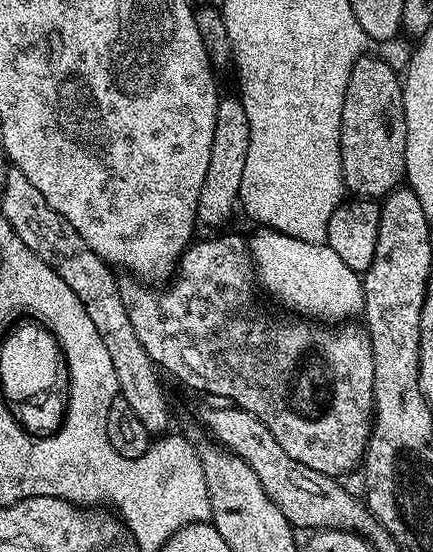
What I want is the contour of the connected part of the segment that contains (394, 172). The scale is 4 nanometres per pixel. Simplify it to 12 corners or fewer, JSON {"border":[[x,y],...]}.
{"border":[[354,62],[340,123],[344,187],[383,198],[405,179],[402,80]]}

